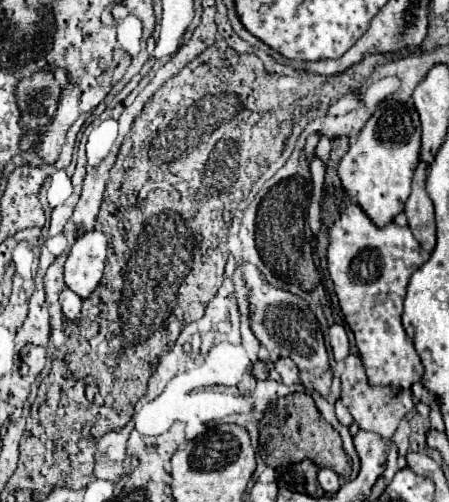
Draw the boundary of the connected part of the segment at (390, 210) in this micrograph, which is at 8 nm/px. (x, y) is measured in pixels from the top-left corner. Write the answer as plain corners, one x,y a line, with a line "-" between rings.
384,100
340,160
338,174
344,190
376,226
390,224
404,210
412,174
420,162
420,132
420,118
412,102

